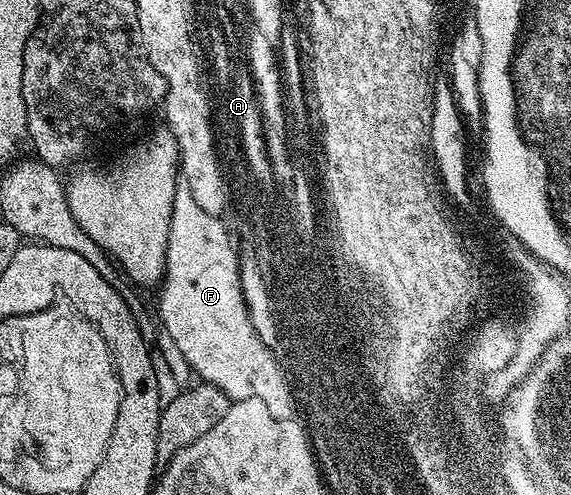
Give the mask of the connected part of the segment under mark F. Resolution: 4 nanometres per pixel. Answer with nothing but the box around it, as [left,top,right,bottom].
[157,168,287,412]

